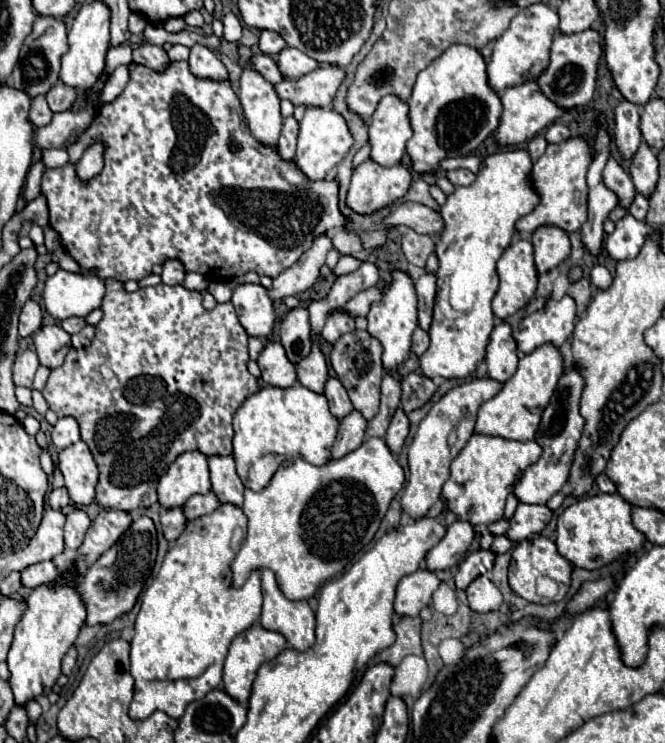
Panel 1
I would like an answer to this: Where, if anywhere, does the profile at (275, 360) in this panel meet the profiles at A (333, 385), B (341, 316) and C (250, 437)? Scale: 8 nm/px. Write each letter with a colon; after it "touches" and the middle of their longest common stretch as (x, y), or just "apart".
A: apart
B: apart
C: touches (279, 387)

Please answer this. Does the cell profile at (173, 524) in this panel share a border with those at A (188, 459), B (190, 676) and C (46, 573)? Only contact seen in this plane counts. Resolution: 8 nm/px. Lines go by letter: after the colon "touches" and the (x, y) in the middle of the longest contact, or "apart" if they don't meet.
A: touches (171, 507)
B: touches (180, 534)
C: apart

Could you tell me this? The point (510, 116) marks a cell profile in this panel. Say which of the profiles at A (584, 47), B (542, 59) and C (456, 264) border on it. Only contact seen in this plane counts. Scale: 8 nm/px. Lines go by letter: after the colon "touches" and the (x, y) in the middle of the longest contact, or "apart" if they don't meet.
A: touches (549, 96)
B: touches (519, 83)
C: touches (514, 146)

